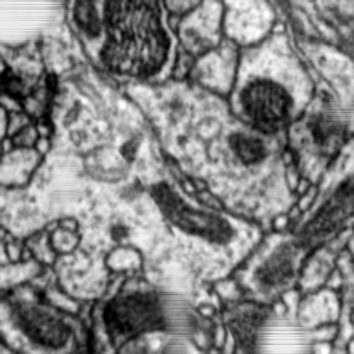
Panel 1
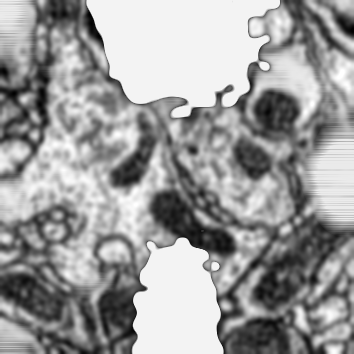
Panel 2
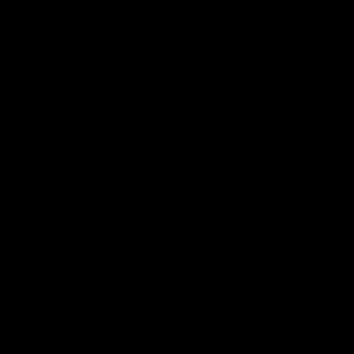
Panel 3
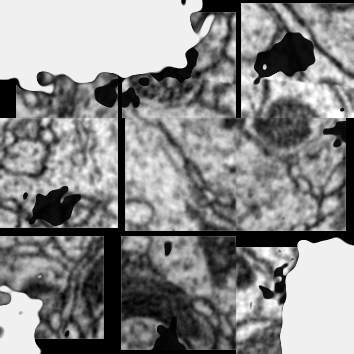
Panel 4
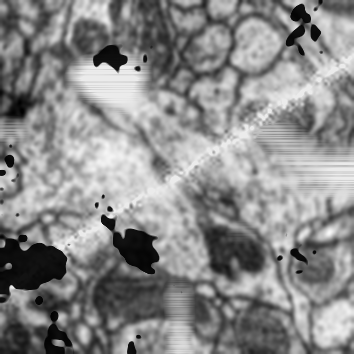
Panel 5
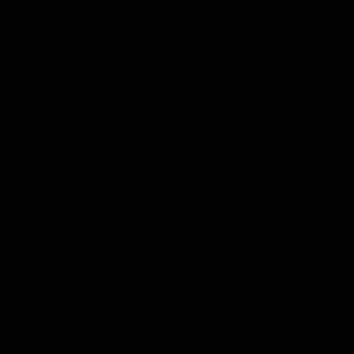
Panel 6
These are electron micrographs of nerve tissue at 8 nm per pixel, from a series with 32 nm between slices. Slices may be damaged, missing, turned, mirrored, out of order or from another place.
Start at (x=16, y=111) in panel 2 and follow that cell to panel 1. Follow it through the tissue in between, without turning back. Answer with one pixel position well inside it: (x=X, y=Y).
(x=18, y=120)

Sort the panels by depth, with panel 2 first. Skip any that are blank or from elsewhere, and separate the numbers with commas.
2, 1, 4, 5

